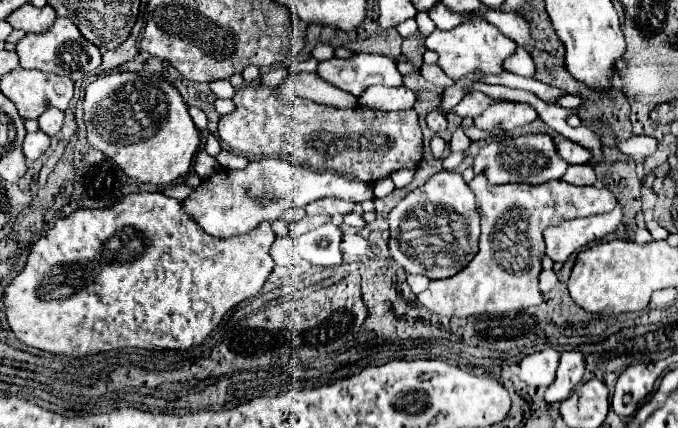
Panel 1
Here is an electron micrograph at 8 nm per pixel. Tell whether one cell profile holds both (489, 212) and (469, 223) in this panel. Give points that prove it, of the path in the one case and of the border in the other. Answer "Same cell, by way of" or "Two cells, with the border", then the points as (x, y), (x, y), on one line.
Two cells, with the border (480, 216), (480, 236)

